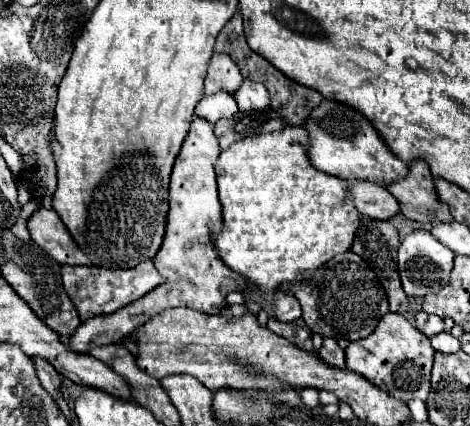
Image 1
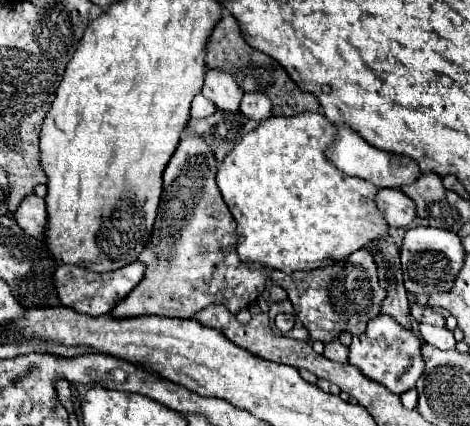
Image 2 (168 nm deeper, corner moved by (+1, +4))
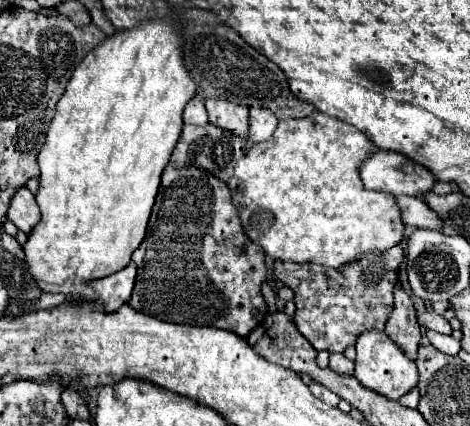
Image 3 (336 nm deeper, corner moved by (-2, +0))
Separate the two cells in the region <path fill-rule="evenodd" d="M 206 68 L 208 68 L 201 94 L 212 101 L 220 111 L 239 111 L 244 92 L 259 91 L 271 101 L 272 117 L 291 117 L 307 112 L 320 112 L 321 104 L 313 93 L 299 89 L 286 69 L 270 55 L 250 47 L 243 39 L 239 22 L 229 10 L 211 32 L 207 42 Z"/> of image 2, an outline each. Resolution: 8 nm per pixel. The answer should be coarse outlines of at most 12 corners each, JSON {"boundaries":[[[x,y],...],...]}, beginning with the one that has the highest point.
{"boundaries":[[[229,10],[211,32],[206,68],[259,91],[272,117],[321,111],[279,62],[245,42]],[[208,69],[201,94],[239,111],[244,91],[231,72]]]}

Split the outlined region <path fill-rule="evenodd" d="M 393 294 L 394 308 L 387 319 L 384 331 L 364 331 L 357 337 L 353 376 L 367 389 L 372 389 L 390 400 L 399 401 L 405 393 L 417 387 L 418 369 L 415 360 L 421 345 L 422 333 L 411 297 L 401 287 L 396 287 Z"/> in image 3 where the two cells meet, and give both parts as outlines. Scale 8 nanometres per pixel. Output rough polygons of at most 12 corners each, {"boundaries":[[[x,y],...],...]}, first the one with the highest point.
{"boundaries":[[[401,287],[384,333],[410,360],[421,345],[418,313]],[[384,331],[357,337],[353,376],[399,401],[418,369]]]}

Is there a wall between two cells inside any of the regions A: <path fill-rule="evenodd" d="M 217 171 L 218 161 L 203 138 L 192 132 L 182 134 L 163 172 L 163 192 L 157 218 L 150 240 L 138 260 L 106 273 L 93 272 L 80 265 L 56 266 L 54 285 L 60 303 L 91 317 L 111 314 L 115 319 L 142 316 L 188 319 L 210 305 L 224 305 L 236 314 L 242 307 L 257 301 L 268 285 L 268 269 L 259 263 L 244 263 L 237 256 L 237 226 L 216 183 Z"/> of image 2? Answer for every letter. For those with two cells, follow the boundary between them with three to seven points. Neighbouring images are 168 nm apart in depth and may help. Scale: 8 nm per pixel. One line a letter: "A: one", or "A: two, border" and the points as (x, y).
A: two, border (138, 260), (145, 266), (145, 275), (110, 313)

